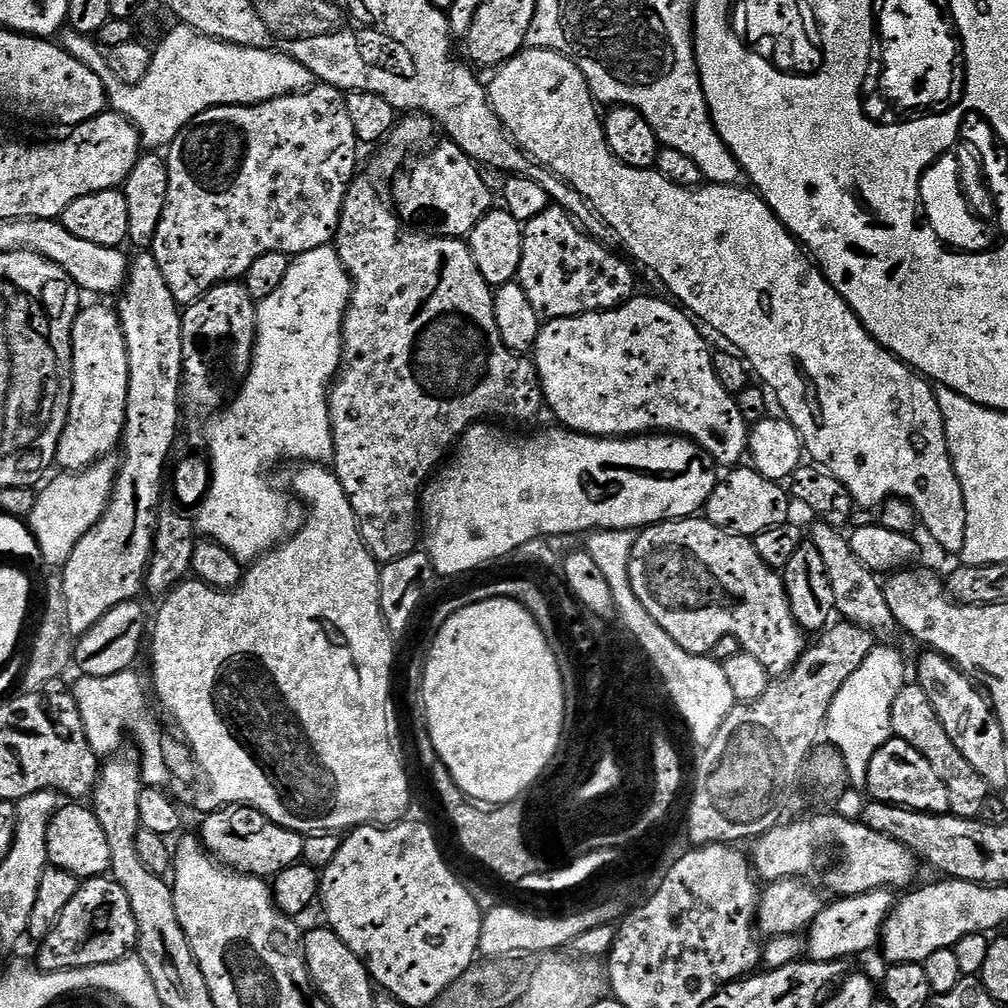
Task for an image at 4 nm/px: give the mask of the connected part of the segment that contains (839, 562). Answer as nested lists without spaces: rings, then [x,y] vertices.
[[[817,523],[817,528],[810,532],[810,541],[822,554],[823,565],[826,566],[826,574],[829,575],[830,584],[834,588],[834,602],[836,612],[845,621],[858,624],[861,628],[877,630],[876,628],[893,627],[894,621],[890,614],[890,606],[886,606],[886,598],[881,581],[877,573],[864,565],[852,549],[851,539],[838,528],[830,528],[827,524]]]

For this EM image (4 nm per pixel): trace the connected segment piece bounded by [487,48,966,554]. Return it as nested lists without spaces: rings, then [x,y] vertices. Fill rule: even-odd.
[[[528,48],[519,52],[512,60],[507,60],[505,64],[501,64],[499,68],[495,69],[493,76],[496,77],[493,78],[492,84],[487,85],[488,98],[492,102],[493,110],[504,124],[508,135],[537,164],[543,164],[557,176],[562,177],[571,188],[576,188],[578,194],[582,194],[588,200],[592,209],[619,234],[620,244],[623,247],[628,247],[642,263],[648,264],[649,270],[656,272],[657,278],[673,292],[671,295],[693,317],[699,318],[701,321],[704,319],[714,331],[721,332],[733,344],[729,345],[737,353],[743,355],[745,361],[750,365],[751,371],[755,375],[757,372],[765,380],[763,383],[772,392],[773,390],[776,391],[776,400],[780,403],[781,410],[784,411],[781,412],[783,419],[790,421],[798,430],[801,440],[804,441],[805,453],[819,467],[825,468],[830,474],[834,474],[834,478],[838,478],[838,482],[842,482],[846,486],[846,490],[850,490],[853,501],[861,509],[879,509],[893,498],[908,501],[916,508],[916,515],[922,521],[922,524],[928,527],[929,534],[946,551],[959,554],[964,548],[964,539],[966,538],[966,502],[962,494],[962,486],[958,482],[958,474],[954,470],[950,458],[950,450],[946,442],[946,426],[942,418],[942,410],[938,406],[936,388],[925,377],[917,374],[904,361],[898,359],[895,354],[886,351],[865,330],[863,322],[857,318],[851,306],[836,293],[832,283],[813,263],[809,253],[805,251],[800,241],[772,213],[772,207],[748,186],[708,182],[695,188],[681,188],[678,184],[670,183],[667,178],[655,170],[626,166],[609,150],[601,113],[596,113],[596,108],[598,109],[597,101],[588,88],[588,80],[582,74],[582,70],[569,56],[564,56],[560,52],[551,52],[545,48]]]

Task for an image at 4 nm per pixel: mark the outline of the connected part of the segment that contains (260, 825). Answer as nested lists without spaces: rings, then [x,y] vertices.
[[[225,806],[217,811],[207,813],[203,817],[204,825],[201,826],[200,832],[198,831],[199,839],[202,841],[205,848],[220,861],[221,864],[235,870],[238,872],[247,872],[249,876],[259,876],[261,878],[275,878],[282,870],[291,868],[293,864],[301,863],[303,854],[304,854],[304,836],[299,832],[290,832],[288,829],[283,828],[275,824],[270,818],[266,818],[263,814],[260,813],[257,808],[249,808],[247,806]]]

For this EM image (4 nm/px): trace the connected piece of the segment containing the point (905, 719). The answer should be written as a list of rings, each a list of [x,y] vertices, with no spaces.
[[[905,683],[904,688],[894,700],[894,710],[892,711],[892,734],[897,740],[910,742],[934,766],[934,770],[942,778],[946,786],[946,794],[950,794],[951,815],[961,816],[967,820],[977,819],[983,813],[986,802],[990,795],[990,789],[986,778],[962,758],[958,752],[958,746],[950,742],[950,734],[946,734],[946,726],[938,718],[926,690],[920,687],[919,683]]]

